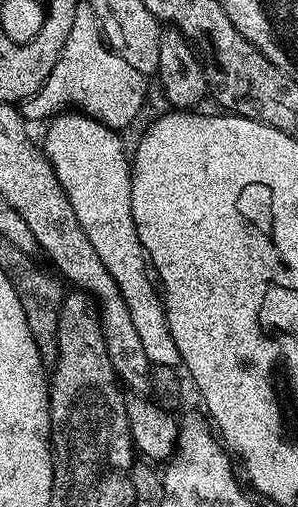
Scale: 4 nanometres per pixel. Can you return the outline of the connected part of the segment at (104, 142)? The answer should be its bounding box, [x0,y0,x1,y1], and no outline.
[43,110,181,369]

